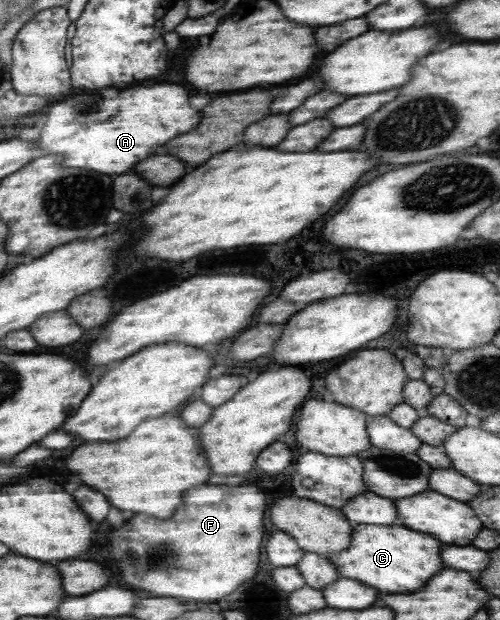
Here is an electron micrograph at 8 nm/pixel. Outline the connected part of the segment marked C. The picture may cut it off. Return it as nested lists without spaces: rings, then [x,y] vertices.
[[[356,524],[350,550],[330,555],[330,562],[336,566],[342,578],[358,580],[366,586],[372,586],[380,592],[406,594],[420,590],[436,572],[444,568],[440,560],[440,548],[443,542],[431,534],[422,534],[404,526],[366,526]]]

